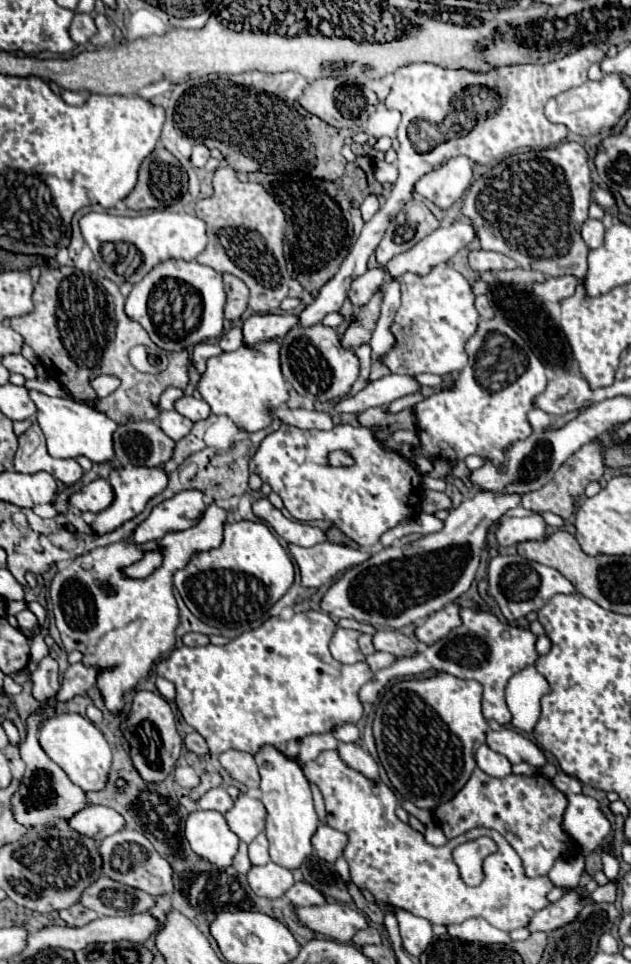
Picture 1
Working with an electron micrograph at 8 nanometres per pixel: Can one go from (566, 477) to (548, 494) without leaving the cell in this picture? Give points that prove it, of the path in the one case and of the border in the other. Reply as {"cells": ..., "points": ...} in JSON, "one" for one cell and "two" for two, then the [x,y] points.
{"cells":"one","points":[[560,492]]}

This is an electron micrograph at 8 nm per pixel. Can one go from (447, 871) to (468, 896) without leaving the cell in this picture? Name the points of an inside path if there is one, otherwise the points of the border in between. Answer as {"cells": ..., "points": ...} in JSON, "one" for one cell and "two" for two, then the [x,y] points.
{"cells":"one","points":[[457,885]]}

